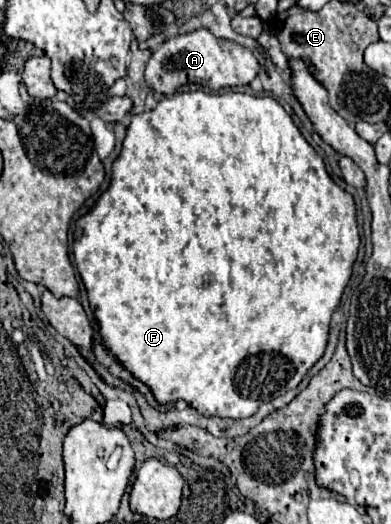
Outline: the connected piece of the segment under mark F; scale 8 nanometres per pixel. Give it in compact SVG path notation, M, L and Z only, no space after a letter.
M188 91L162 99L152 111L130 115L122 151L112 165L110 185L96 199L96 205L76 221L72 249L80 279L88 293L88 303L98 321L102 345L114 355L114 359L148 385L160 405L182 399L206 417L240 419L254 415L262 403L294 389L308 369L324 355L330 319L350 281L358 247L360 235L352 195L330 179L324 159L308 145L292 117L276 99L236 91Z

